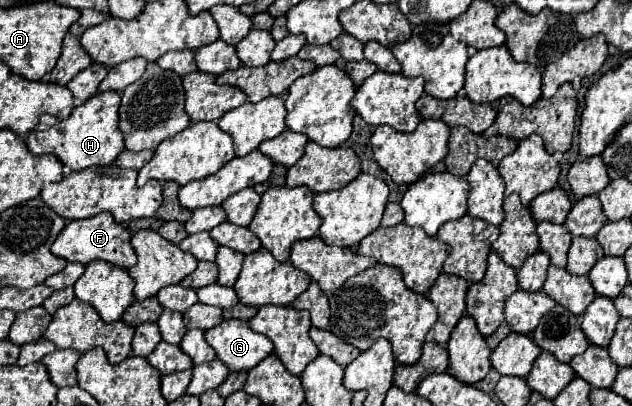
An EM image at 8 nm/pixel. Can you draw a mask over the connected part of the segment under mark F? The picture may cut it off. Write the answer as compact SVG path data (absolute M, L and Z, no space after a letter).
M100 212L92 218L68 222L66 228L56 238L56 242L52 244L52 252L56 256L66 258L68 262L88 264L92 260L106 260L106 262L110 262L114 266L120 266L120 268L132 268L136 264L136 252L132 250L130 238L132 238L132 232L124 224L116 222L112 218L112 214Z

